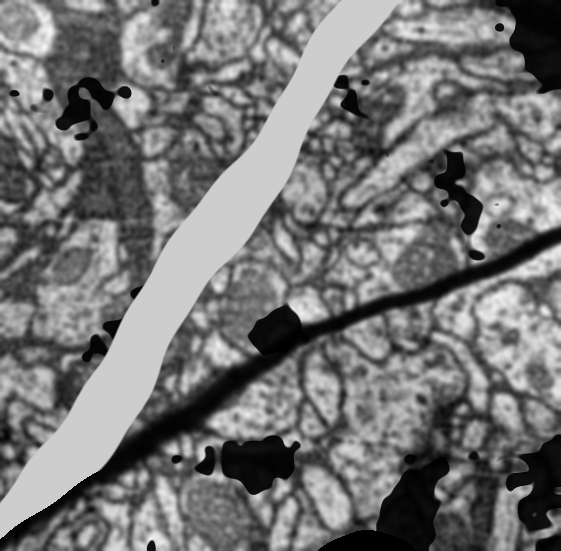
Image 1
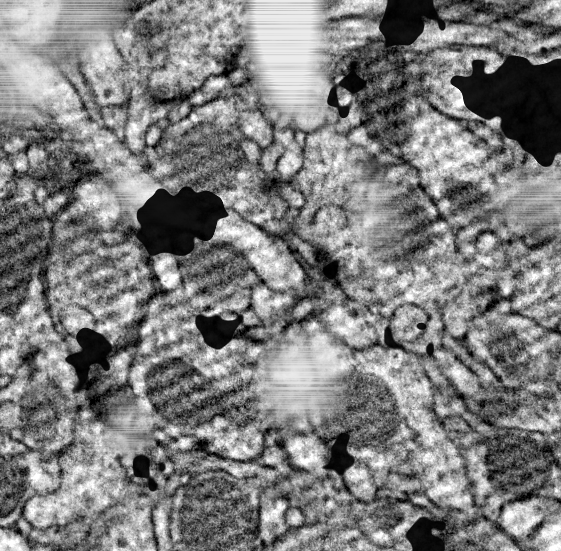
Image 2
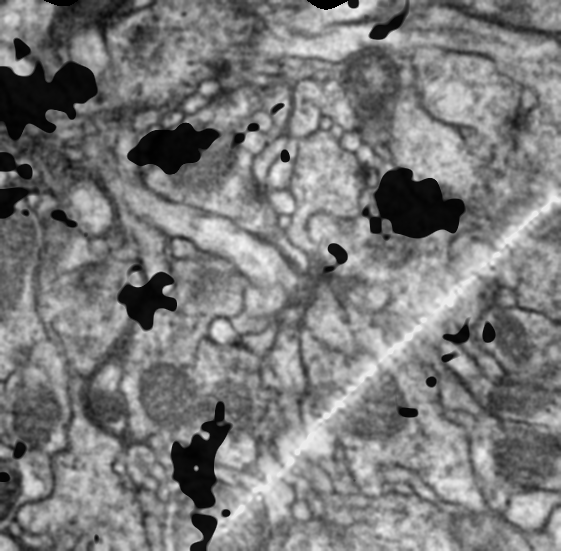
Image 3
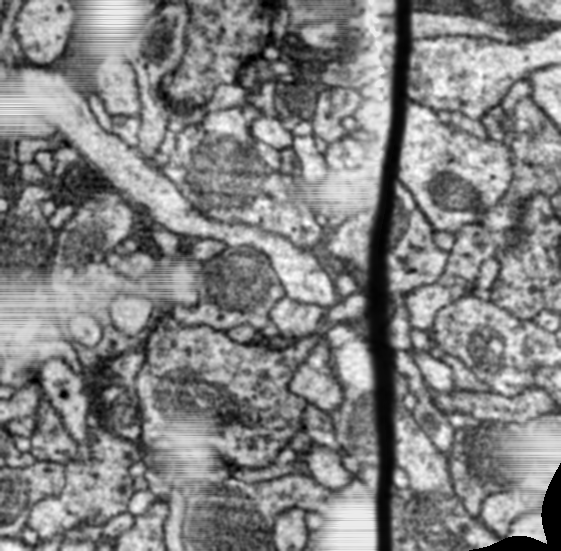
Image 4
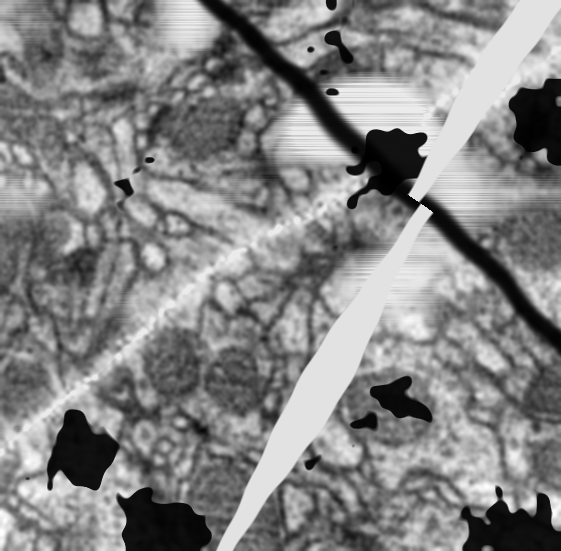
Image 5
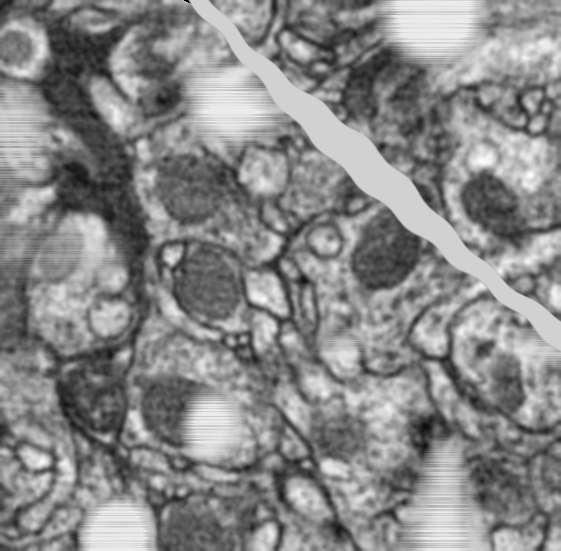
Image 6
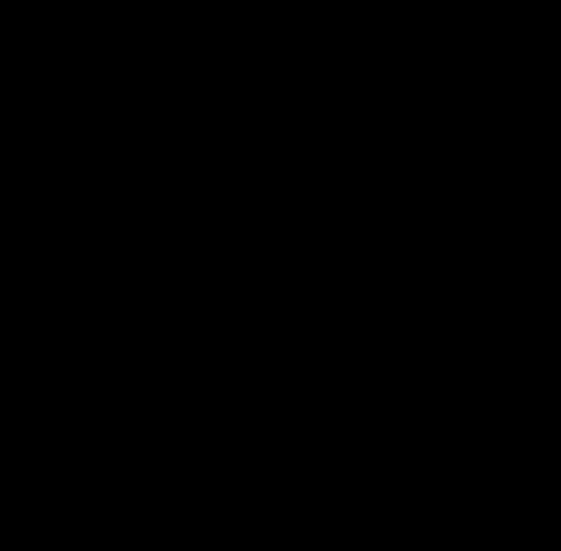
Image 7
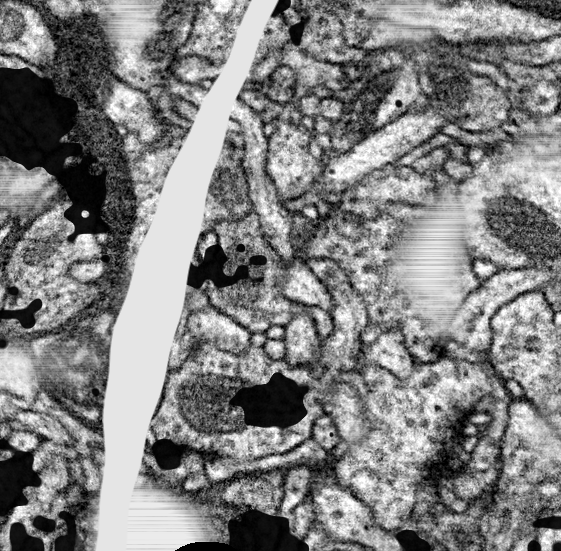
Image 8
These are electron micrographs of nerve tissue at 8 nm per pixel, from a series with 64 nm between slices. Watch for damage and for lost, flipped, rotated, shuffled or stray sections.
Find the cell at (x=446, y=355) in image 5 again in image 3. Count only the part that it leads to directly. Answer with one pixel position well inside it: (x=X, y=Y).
(x=425, y=351)

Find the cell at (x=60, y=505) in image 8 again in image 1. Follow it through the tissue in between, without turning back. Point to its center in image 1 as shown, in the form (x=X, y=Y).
(x=82, y=505)

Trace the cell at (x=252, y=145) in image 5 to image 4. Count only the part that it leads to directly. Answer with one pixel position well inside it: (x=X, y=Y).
(x=273, y=158)

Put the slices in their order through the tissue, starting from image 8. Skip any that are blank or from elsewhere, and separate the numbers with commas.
8, 1, 6, 4, 2, 3, 5

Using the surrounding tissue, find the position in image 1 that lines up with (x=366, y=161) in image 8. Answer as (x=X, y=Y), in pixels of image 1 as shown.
(x=378, y=186)

